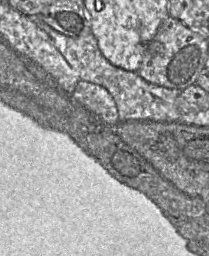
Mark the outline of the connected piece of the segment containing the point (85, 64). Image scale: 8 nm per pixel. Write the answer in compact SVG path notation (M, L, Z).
M45 23L38 24L48 34L69 65L77 72L80 81L98 84L112 93L118 108L119 122L174 123L178 122L184 114L176 104L181 90L149 83L138 72L126 71L112 65L101 53L96 38L92 34L73 38L55 31Z

